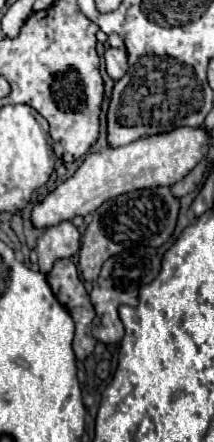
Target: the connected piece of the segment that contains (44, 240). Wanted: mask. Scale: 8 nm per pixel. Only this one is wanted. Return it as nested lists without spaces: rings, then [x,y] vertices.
[[[61,222],[57,226],[47,228],[41,234],[41,242],[37,240],[37,256],[41,260],[41,272],[47,274],[49,268],[59,258],[71,258],[79,252],[81,246],[81,234],[73,226],[73,222]]]

